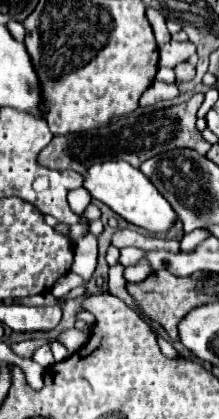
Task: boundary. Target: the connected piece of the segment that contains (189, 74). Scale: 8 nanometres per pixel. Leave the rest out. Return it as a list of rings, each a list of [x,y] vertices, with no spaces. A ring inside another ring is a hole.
[[[186,61],[174,68],[174,74],[176,74],[178,82],[188,82],[188,80],[194,78],[195,68],[190,62]]]

